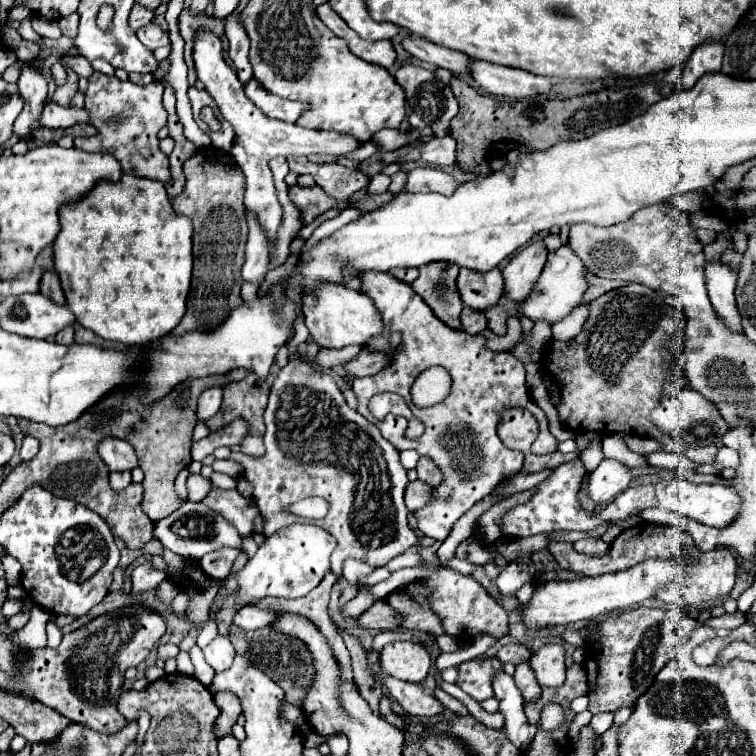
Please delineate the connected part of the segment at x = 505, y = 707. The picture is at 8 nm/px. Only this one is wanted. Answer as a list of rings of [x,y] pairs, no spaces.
[[[499,673],[493,679],[493,689],[495,697],[501,703],[499,713],[505,717],[505,733],[507,739],[517,745],[519,749],[527,749],[535,737],[535,727],[529,725],[525,711],[523,711],[523,697],[507,673]]]

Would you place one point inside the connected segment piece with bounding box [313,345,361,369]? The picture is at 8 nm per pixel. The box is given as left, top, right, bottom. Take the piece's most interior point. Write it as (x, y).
(326, 358)

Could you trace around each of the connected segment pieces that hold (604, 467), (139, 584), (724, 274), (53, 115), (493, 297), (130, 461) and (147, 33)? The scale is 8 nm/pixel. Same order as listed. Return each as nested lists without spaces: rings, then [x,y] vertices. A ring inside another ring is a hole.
[[[603,459],[601,465],[591,473],[587,495],[595,505],[605,505],[623,493],[631,483],[629,467],[615,459]]]
[[[145,561],[143,565],[135,567],[133,573],[131,573],[131,577],[133,577],[133,593],[153,589],[153,587],[157,587],[161,581],[167,579],[165,573],[161,573],[159,569],[155,569],[155,567],[151,565],[151,561]]]
[[[713,261],[713,263],[707,263],[705,277],[707,277],[709,299],[711,299],[711,305],[717,313],[717,317],[721,317],[721,321],[727,325],[727,329],[731,333],[743,333],[741,315],[737,311],[735,295],[733,295],[735,283],[737,283],[737,273],[731,271],[725,263]]]
[[[47,103],[41,115],[41,123],[49,129],[69,129],[71,125],[77,125],[77,123],[89,123],[89,113],[85,109]]]
[[[461,269],[457,277],[457,289],[465,307],[485,311],[495,307],[503,295],[503,277],[499,269],[491,269],[489,273]]]
[[[105,437],[98,445],[99,453],[109,472],[125,471],[137,467],[137,455],[135,449],[117,437]]]
[[[149,23],[149,25],[141,27],[141,29],[137,31],[137,37],[139,37],[139,41],[141,41],[147,49],[151,49],[151,51],[155,51],[157,47],[163,47],[163,45],[169,45],[169,43],[171,43],[169,33],[167,33],[161,25],[157,25],[157,23]]]

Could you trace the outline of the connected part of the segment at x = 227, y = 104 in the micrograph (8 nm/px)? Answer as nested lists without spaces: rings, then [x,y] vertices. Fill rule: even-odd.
[[[201,31],[195,39],[195,69],[199,75],[199,81],[205,83],[207,93],[215,99],[221,115],[233,125],[235,129],[235,143],[231,149],[233,159],[241,167],[245,181],[247,181],[247,191],[245,191],[245,207],[253,209],[257,213],[259,225],[265,229],[269,237],[269,249],[273,251],[275,247],[275,233],[281,225],[281,205],[275,195],[275,185],[271,170],[266,170],[269,159],[283,155],[283,157],[308,156],[309,153],[329,153],[335,157],[347,155],[355,149],[361,147],[361,143],[355,137],[349,137],[349,133],[337,133],[337,131],[311,131],[303,129],[295,123],[285,123],[277,119],[269,119],[263,115],[245,95],[241,81],[237,79],[235,71],[227,65],[223,59],[223,45],[217,35],[211,31]]]

